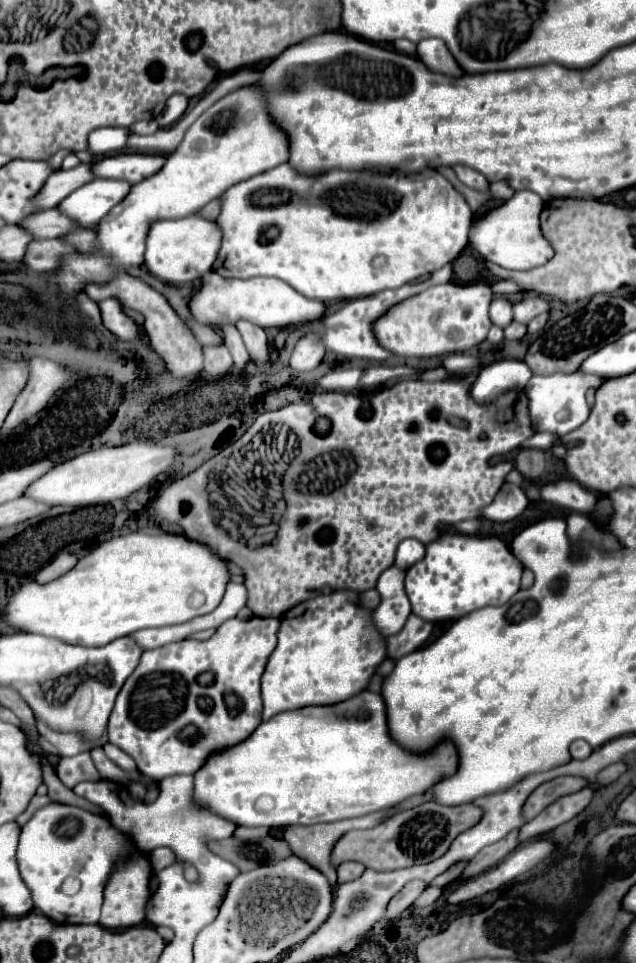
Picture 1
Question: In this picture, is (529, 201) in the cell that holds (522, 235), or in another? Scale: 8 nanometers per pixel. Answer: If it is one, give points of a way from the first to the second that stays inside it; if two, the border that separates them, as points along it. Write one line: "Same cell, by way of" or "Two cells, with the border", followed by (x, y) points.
Same cell, by way of (519, 214)

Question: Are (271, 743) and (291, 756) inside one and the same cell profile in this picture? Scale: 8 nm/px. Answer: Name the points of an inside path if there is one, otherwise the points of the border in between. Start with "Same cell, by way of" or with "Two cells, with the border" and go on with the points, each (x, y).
Same cell, by way of (281, 751)

